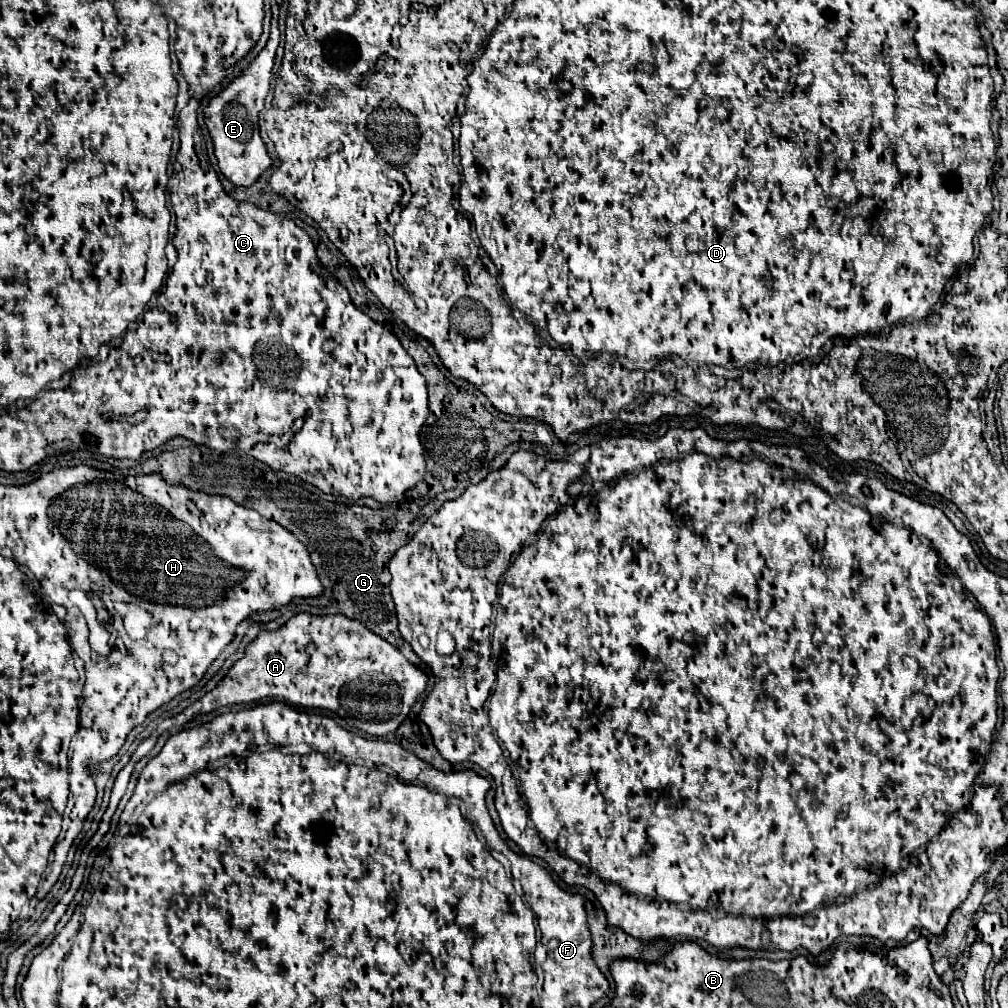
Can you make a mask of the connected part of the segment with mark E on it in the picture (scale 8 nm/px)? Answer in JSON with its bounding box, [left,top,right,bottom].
[205,18,277,186]

